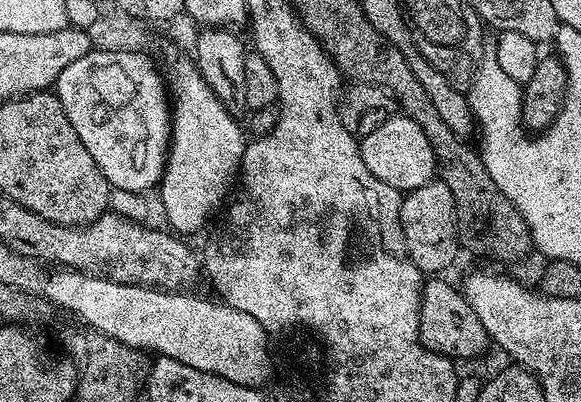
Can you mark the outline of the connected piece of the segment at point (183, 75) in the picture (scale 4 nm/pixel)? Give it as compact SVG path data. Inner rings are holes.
M169 44L161 64L172 103L172 117L171 145L159 185L159 199L164 206L166 223L171 224L176 233L186 234L201 229L226 203L225 198L232 193L242 167L247 140L243 138L245 132L237 124L238 119L215 96L188 53Z

